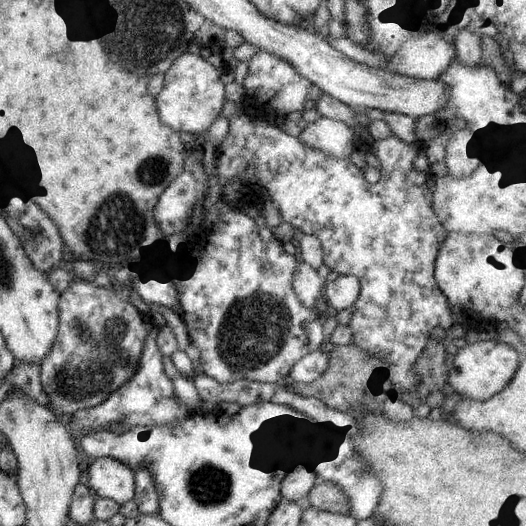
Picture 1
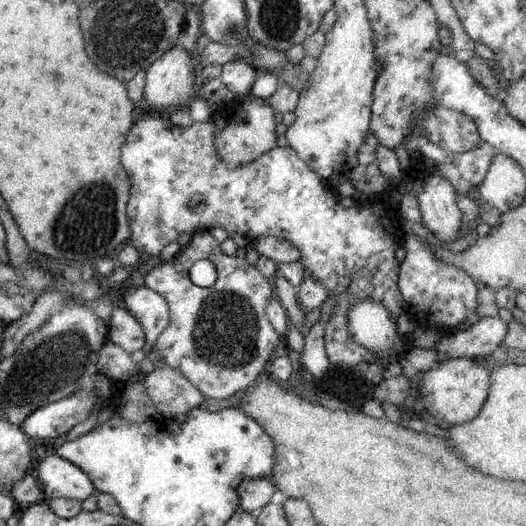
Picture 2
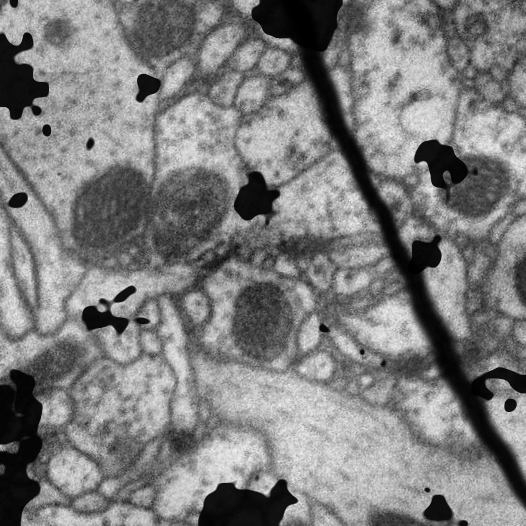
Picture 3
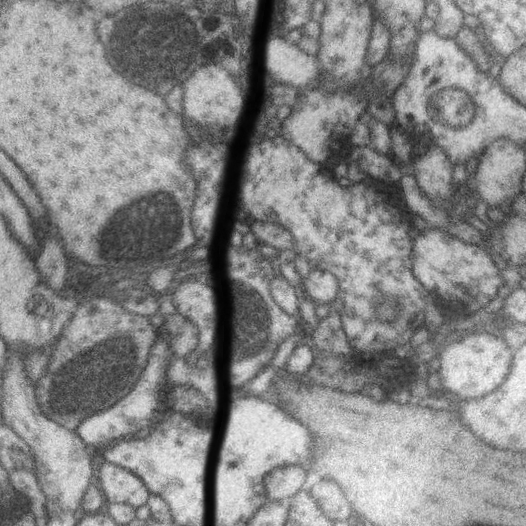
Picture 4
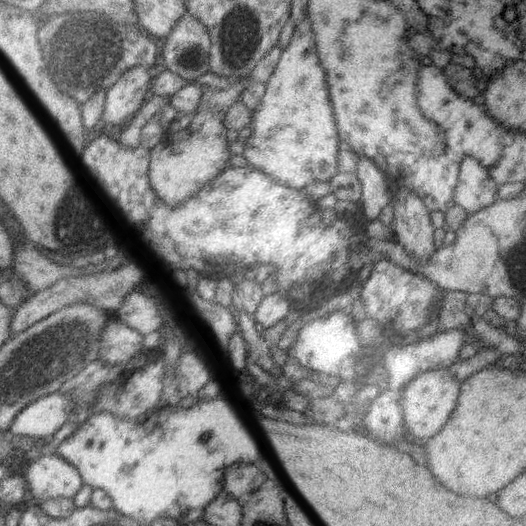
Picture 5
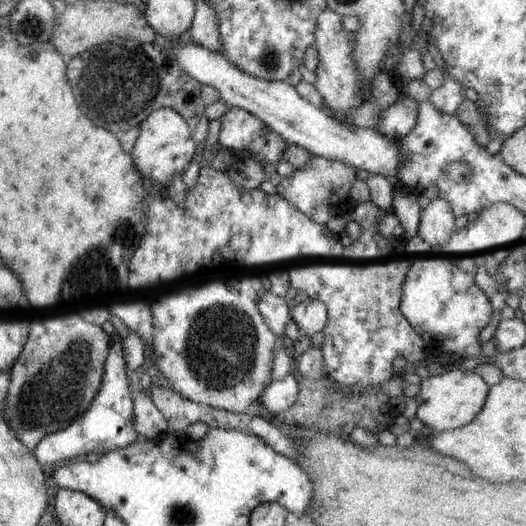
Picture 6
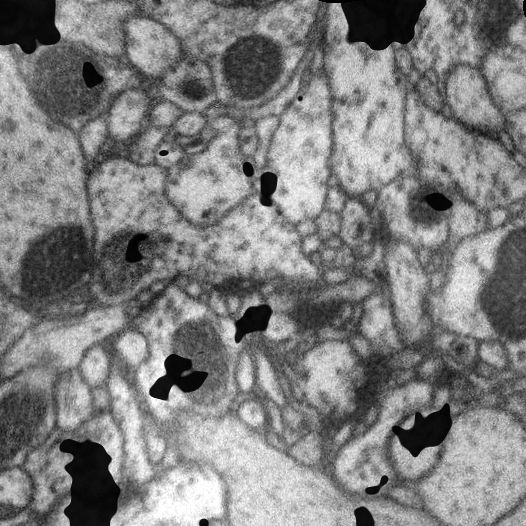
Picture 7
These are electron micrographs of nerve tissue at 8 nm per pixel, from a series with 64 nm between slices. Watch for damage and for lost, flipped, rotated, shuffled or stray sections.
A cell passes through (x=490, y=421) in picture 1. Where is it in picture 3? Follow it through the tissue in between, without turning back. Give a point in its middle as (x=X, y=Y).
(x=525, y=442)

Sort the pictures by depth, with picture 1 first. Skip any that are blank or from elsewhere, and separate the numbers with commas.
1, 6, 4, 2, 5, 7, 3

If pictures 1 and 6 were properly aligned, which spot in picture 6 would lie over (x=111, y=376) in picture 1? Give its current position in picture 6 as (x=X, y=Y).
(x=79, y=399)

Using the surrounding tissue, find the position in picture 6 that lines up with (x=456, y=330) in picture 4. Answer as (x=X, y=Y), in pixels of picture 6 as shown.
(x=434, y=363)

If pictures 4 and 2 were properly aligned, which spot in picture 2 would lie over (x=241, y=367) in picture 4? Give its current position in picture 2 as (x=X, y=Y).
(x=230, y=379)

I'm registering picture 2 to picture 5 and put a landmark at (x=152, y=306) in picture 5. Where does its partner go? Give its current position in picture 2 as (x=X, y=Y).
(x=137, y=323)

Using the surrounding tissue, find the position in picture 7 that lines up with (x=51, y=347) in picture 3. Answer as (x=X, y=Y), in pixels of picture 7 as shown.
(x=1, y=411)

